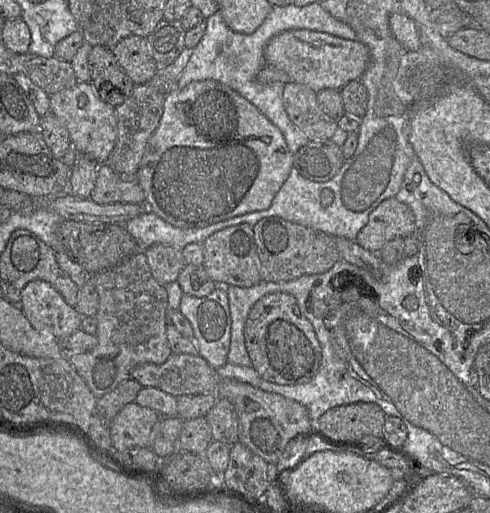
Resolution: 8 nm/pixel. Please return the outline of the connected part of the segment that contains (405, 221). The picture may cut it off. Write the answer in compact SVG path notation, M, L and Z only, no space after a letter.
M395 197L382 201L368 217L367 224L360 230L355 241L364 249L379 253L383 246L395 239L406 238L415 233L416 224L412 210Z

